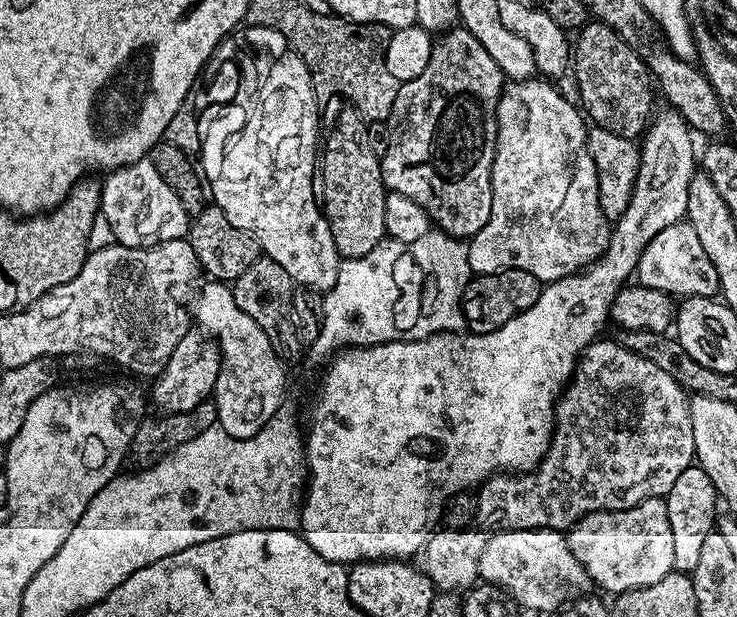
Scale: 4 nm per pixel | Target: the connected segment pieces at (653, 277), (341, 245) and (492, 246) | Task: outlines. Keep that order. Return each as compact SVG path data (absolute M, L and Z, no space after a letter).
M686 222L666 226L662 234L654 234L654 238L640 248L634 276L642 286L662 290L673 298L715 297L721 291L718 270L714 262L710 262L706 250L702 250L702 242L698 242L694 226Z
M344 106L336 116L336 125L328 132L328 141L322 144L322 211L328 219L334 246L345 260L370 254L370 250L374 250L386 236L386 189L380 173L380 158L375 157L367 146L367 128L368 124L357 108Z
M512 82L505 87L500 94L500 101L496 107L496 153L492 163L492 205L490 206L490 218L486 218L486 226L478 230L467 241L468 261L473 273L505 272L507 268L514 270L526 270L526 274L534 274L541 282L560 280L563 276L575 276L589 264L596 263L604 251L612 243L612 228L609 217L605 216L600 208L600 191L598 190L598 174L596 163L588 149L588 128L581 109L575 103L572 104L559 92L559 87L548 82Z

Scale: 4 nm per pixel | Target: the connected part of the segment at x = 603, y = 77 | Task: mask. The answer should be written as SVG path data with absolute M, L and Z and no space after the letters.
M599 22L588 23L585 28L579 29L577 36L580 37L577 40L575 37L574 40L574 76L576 72L576 88L580 91L578 104L583 115L595 127L610 130L610 134L618 134L630 141L643 137L654 116L654 111L652 112L654 84L647 68L640 61L639 54L614 29Z

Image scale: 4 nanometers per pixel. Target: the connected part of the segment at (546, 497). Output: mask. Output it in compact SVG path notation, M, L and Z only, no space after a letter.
M605 338L593 341L584 349L573 377L557 399L556 427L546 455L539 468L529 473L495 473L479 485L476 494L475 523L464 529L440 528L429 535L422 549L422 570L440 592L469 591L479 581L479 558L489 533L524 531L535 528L571 529L592 512L613 512L638 506L655 496L667 497L678 482L682 470L693 467L694 430L685 389L666 370L658 370L654 362L634 354L623 343Z

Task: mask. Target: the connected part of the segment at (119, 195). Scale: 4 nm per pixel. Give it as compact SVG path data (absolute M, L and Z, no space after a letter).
M145 158L103 177L100 186L100 215L110 222L115 243L127 248L149 248L162 242L187 237L190 217L174 190L162 182L151 159Z

